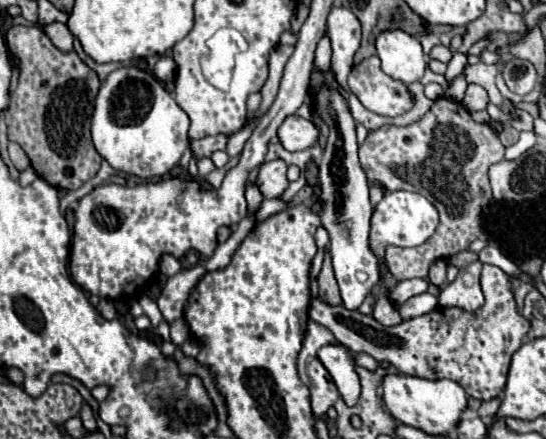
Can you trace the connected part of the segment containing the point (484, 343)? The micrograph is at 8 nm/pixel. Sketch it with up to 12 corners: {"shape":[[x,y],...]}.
{"shape":[[483,265],[475,313],[437,307],[383,327],[313,297],[309,319],[403,375],[469,397],[505,389],[529,321]]}

